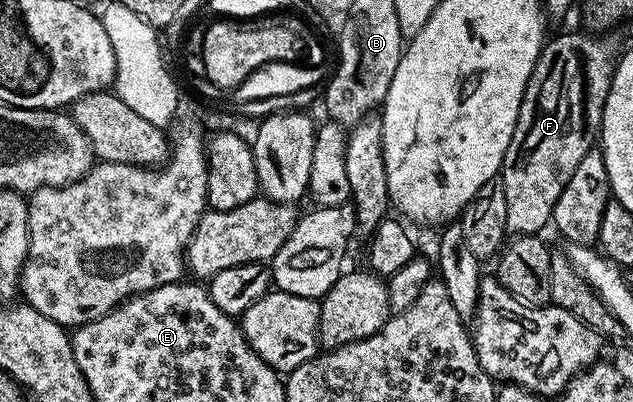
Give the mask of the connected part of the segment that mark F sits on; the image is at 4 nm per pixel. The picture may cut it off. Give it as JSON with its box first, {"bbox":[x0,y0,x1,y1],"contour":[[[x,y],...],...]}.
{"bbox":[501,32,617,235],"contour":[[[580,32],[577,35],[559,35],[556,39],[548,38],[527,82],[521,109],[517,113],[517,125],[509,141],[509,149],[505,149],[501,168],[508,232],[539,235],[542,227],[552,222],[551,214],[557,205],[557,197],[561,197],[565,185],[569,185],[569,177],[573,177],[573,172],[577,170],[577,164],[594,148],[600,134],[604,105],[617,62],[617,50],[612,36]]]}

